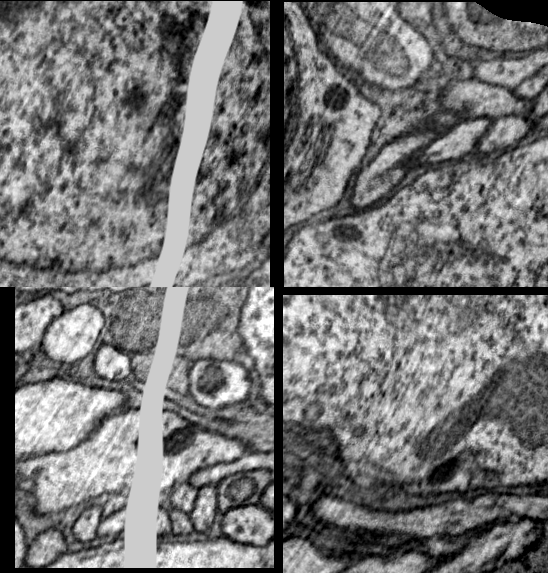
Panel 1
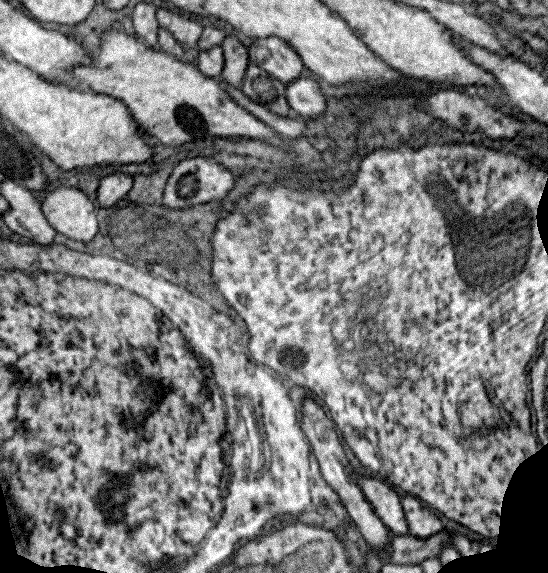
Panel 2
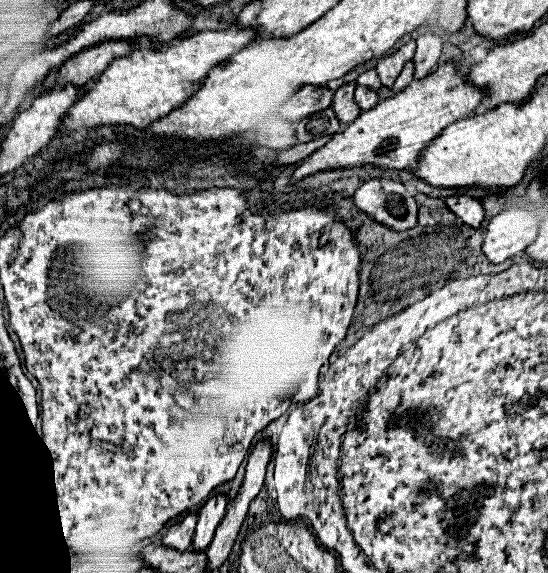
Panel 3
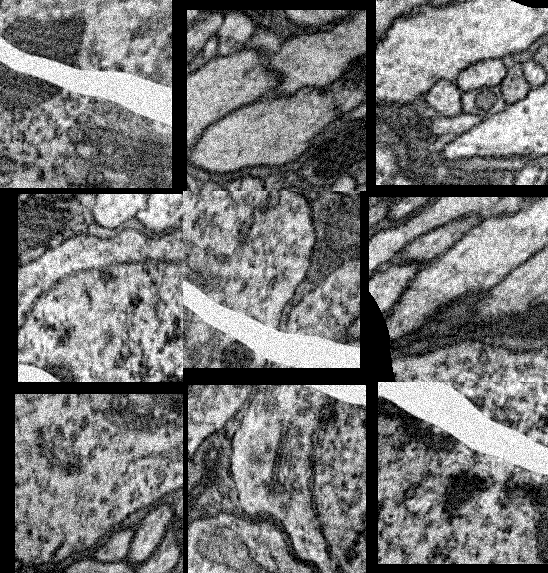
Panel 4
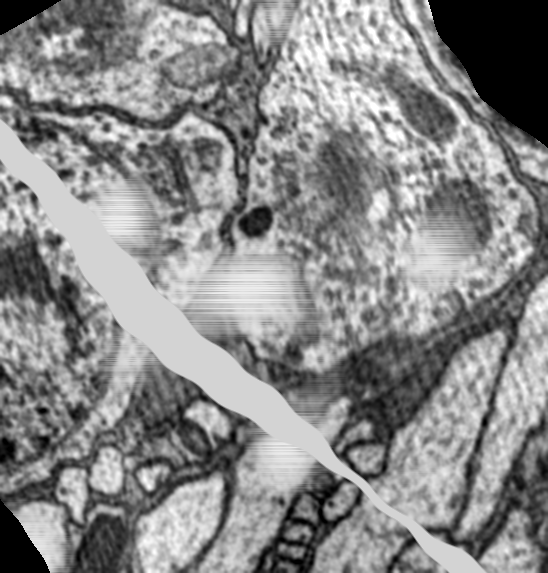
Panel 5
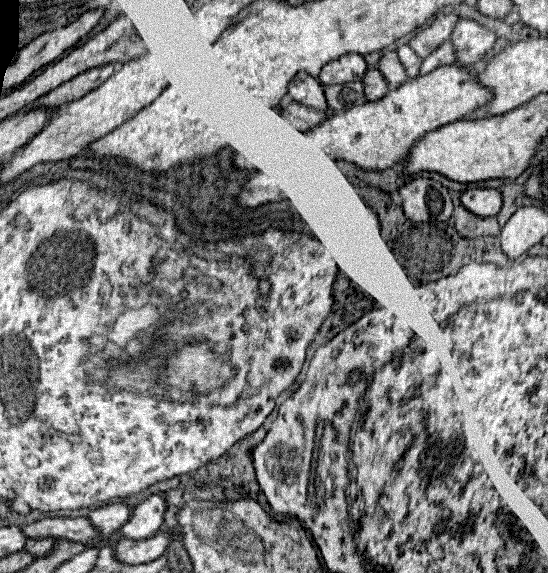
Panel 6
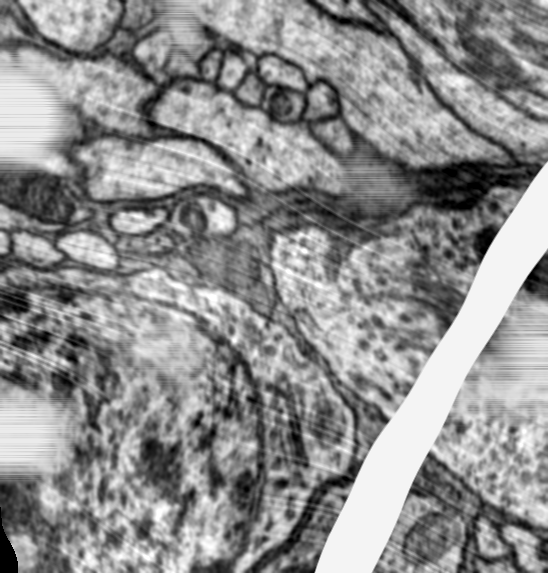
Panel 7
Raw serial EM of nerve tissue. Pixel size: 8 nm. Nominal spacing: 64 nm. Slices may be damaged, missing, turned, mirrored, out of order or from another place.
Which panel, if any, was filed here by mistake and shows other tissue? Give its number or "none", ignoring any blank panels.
none

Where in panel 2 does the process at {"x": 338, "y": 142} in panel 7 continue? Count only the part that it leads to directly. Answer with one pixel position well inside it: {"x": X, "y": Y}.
{"x": 284, "y": 125}

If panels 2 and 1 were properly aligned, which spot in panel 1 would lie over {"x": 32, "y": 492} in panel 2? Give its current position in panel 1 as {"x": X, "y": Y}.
{"x": 84, "y": 18}

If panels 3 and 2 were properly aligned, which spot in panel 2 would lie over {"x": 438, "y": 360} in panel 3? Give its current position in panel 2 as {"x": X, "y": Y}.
{"x": 140, "y": 334}

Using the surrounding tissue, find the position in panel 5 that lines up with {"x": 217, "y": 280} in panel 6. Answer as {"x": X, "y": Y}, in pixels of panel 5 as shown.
{"x": 353, "y": 280}

